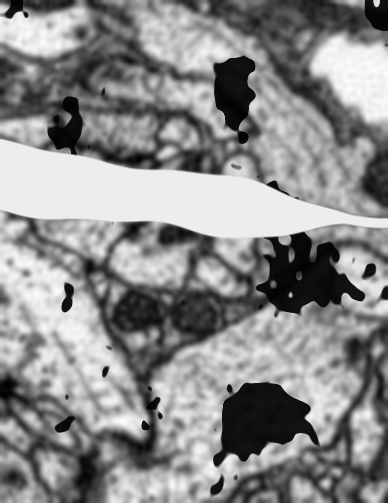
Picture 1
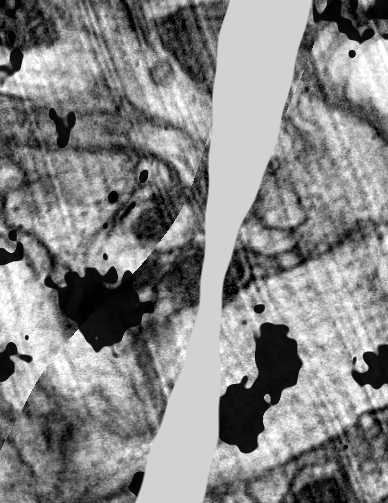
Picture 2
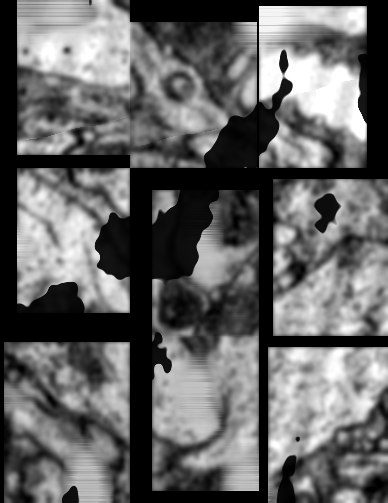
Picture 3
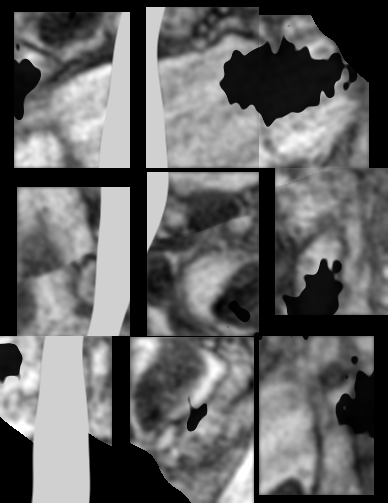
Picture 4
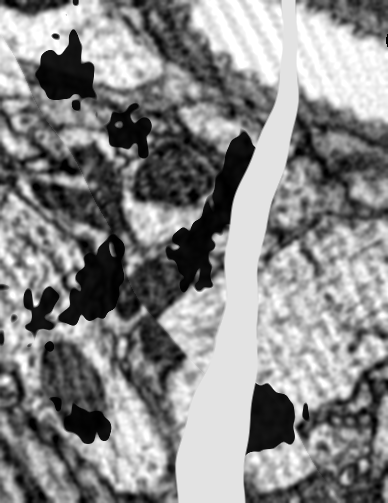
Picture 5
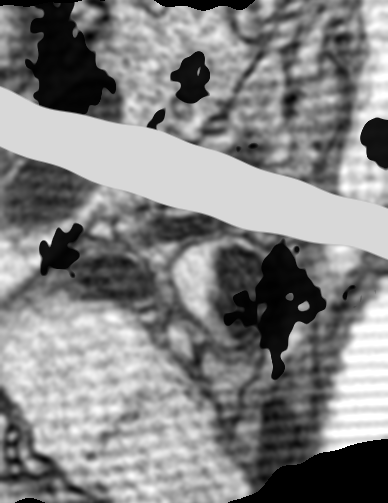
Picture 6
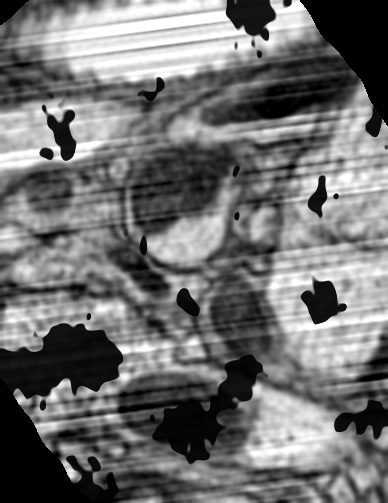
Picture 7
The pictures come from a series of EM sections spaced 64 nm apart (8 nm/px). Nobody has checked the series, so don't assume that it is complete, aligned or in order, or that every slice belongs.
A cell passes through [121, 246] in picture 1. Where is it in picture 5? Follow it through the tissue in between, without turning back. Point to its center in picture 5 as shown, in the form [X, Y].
[169, 191]

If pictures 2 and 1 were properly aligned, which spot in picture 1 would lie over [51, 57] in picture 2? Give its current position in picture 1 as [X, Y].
[81, 22]

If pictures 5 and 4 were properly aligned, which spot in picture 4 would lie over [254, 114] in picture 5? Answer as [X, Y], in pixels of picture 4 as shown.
[356, 252]

